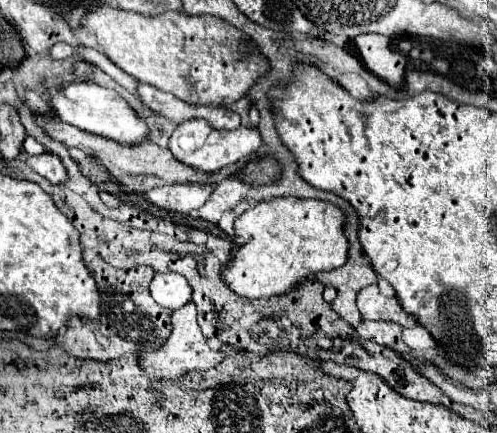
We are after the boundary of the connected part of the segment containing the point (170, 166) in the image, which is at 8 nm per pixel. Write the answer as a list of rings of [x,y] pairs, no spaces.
[[[35,115],[37,125],[55,141],[67,145],[67,147],[79,147],[83,153],[91,155],[95,161],[103,163],[103,167],[123,185],[127,185],[129,191],[141,193],[143,189],[153,189],[153,187],[163,187],[163,185],[173,185],[173,183],[215,183],[211,179],[209,173],[203,173],[199,169],[187,167],[181,161],[177,161],[173,157],[173,153],[169,149],[161,149],[151,141],[143,141],[143,143],[135,143],[135,145],[125,145],[125,143],[117,143],[113,139],[95,135],[95,133],[87,133],[81,131],[79,127],[73,127],[69,123],[59,121],[57,117],[45,119],[43,115]]]

